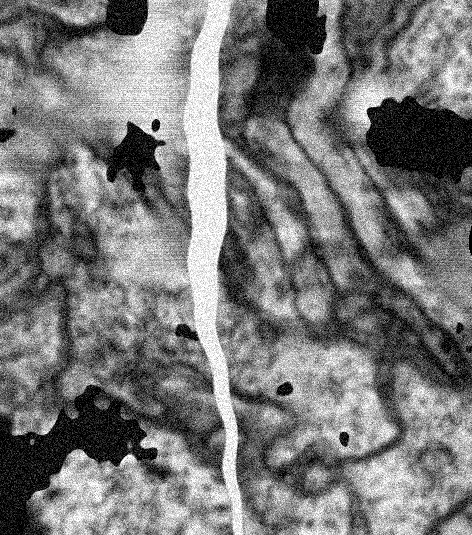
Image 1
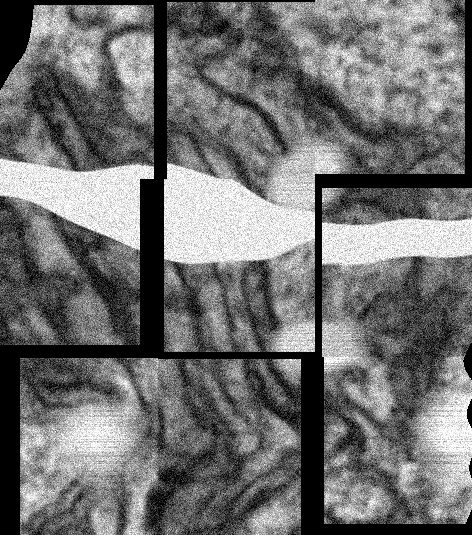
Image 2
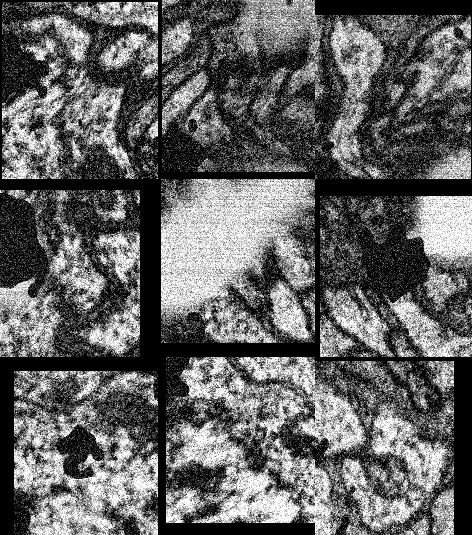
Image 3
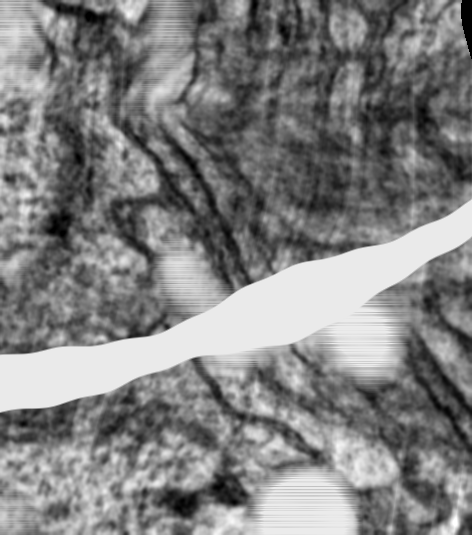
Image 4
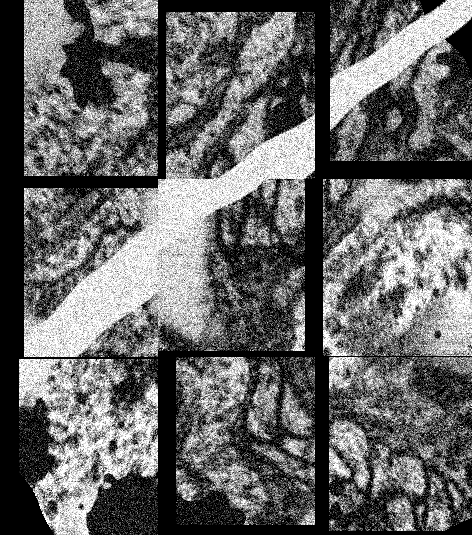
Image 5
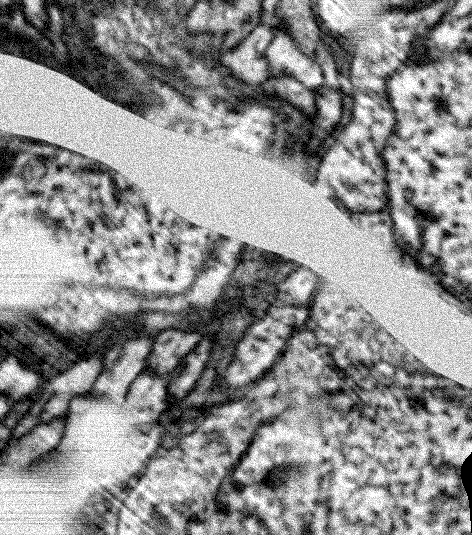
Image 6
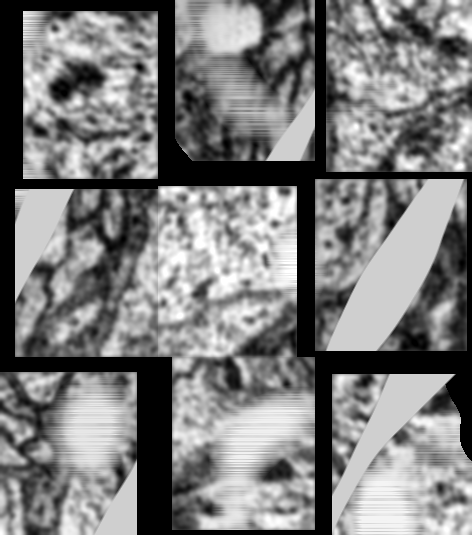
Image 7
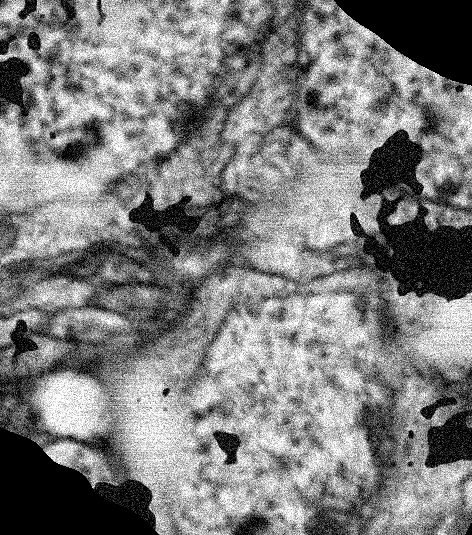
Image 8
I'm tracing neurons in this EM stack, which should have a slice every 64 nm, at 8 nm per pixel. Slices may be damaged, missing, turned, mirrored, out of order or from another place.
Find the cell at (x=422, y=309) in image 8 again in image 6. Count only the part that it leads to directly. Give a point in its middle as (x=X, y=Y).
(x=286, y=88)

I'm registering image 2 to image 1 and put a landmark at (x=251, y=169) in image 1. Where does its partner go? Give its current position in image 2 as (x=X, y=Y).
(x=219, y=401)

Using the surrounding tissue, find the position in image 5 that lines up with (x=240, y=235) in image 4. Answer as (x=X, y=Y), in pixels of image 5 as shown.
(x=258, y=286)

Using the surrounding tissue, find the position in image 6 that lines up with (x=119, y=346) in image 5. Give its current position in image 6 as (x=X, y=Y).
(x=419, y=272)

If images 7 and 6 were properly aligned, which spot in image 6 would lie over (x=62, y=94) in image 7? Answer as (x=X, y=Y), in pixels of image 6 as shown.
(x=266, y=488)

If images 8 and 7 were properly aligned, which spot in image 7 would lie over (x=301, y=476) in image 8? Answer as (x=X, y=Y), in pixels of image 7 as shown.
(x=166, y=193)

